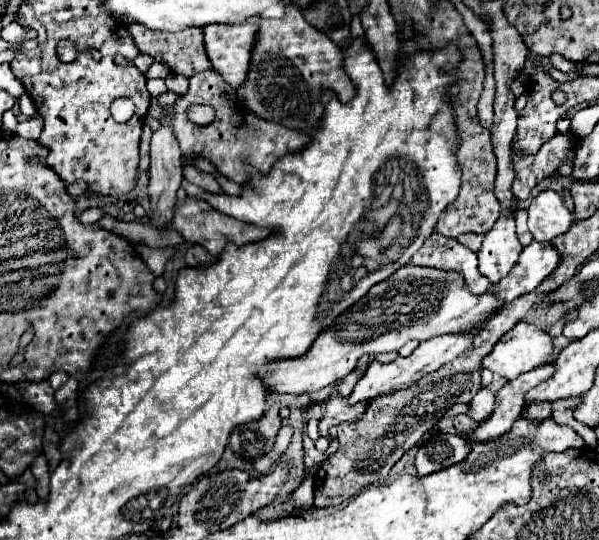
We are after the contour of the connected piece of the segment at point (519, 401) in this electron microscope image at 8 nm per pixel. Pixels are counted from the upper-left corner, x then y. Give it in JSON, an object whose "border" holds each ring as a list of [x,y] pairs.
{"border":[[[544,363],[528,373],[522,373],[518,379],[508,381],[496,393],[496,413],[492,413],[490,419],[478,425],[478,429],[470,435],[470,441],[492,441],[508,433],[514,421],[522,415],[522,409],[526,405],[526,393],[534,385],[546,381],[552,375],[554,375],[554,363]]]}

